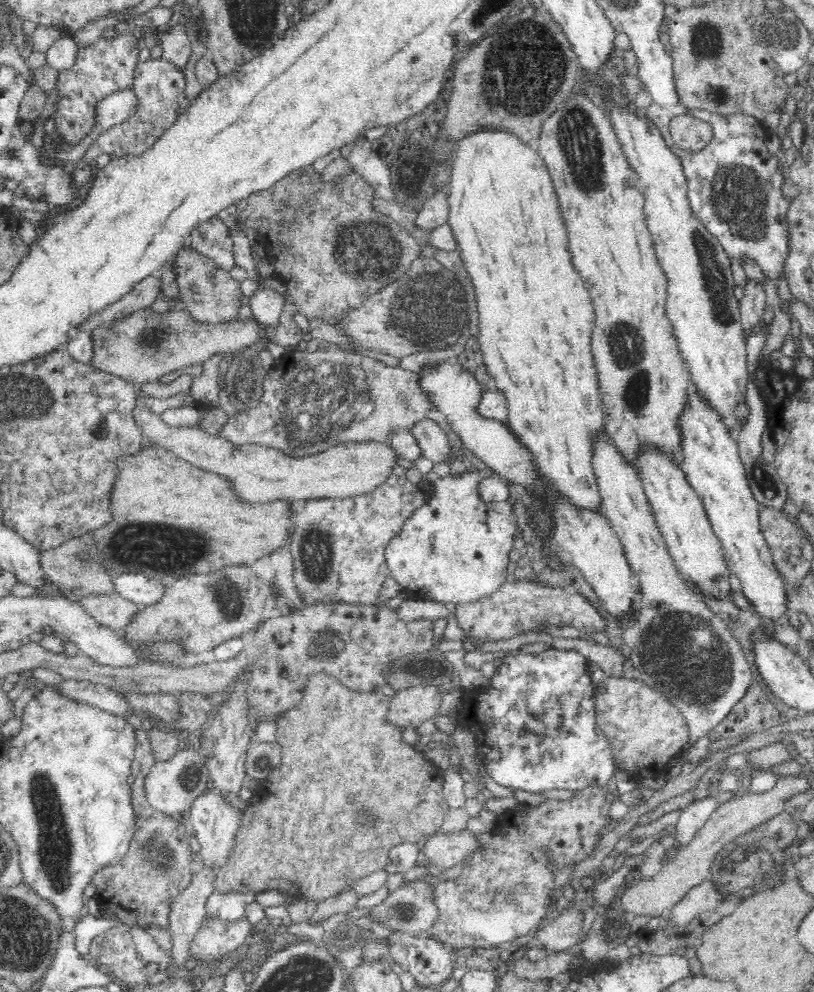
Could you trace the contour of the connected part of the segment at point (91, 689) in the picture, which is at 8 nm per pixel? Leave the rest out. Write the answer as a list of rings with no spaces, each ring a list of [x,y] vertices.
[[[74,678],[64,679],[62,682],[52,684],[52,693],[65,698],[88,705],[93,705],[103,711],[112,711],[119,715],[128,714],[127,702],[121,694],[106,688],[100,682],[90,680],[74,680]]]

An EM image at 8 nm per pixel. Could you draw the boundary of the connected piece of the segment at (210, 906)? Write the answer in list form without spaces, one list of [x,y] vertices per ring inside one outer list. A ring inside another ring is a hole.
[[[215,890],[206,898],[204,914],[202,918],[205,924],[217,920],[217,922],[240,922],[245,918],[244,909],[247,904],[255,901],[254,894],[242,895],[240,893],[224,893]]]

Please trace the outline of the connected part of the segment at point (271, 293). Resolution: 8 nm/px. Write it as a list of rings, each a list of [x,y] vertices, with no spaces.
[[[259,288],[254,291],[251,298],[252,312],[262,323],[278,326],[278,318],[286,306],[286,297],[276,288]]]

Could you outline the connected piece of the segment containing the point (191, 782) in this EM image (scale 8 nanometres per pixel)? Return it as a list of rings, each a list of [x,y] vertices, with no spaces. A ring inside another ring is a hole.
[[[190,746],[181,748],[168,762],[157,761],[149,770],[144,780],[146,800],[152,804],[152,808],[178,817],[178,814],[189,808],[194,798],[207,788],[209,773],[200,751],[196,752]]]

